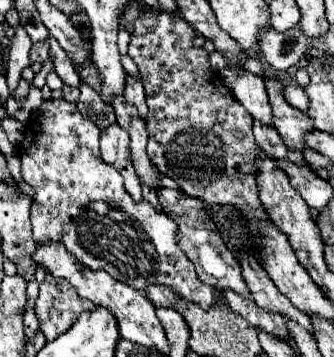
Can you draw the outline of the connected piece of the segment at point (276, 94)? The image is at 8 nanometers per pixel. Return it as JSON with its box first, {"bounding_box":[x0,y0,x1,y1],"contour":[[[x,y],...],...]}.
{"bounding_box":[266,81,312,151],"contour":[[[266,81],[266,93],[268,93],[268,103],[272,107],[274,115],[274,129],[280,133],[282,141],[290,149],[300,149],[304,151],[304,135],[312,131],[312,119],[306,117],[306,113],[290,107],[284,99],[282,87],[278,87],[278,81]]]}

